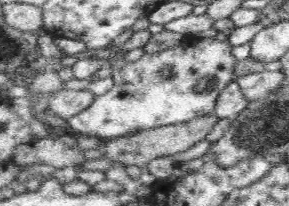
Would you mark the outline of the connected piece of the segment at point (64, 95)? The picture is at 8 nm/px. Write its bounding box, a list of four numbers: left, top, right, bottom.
[48,89,96,120]

